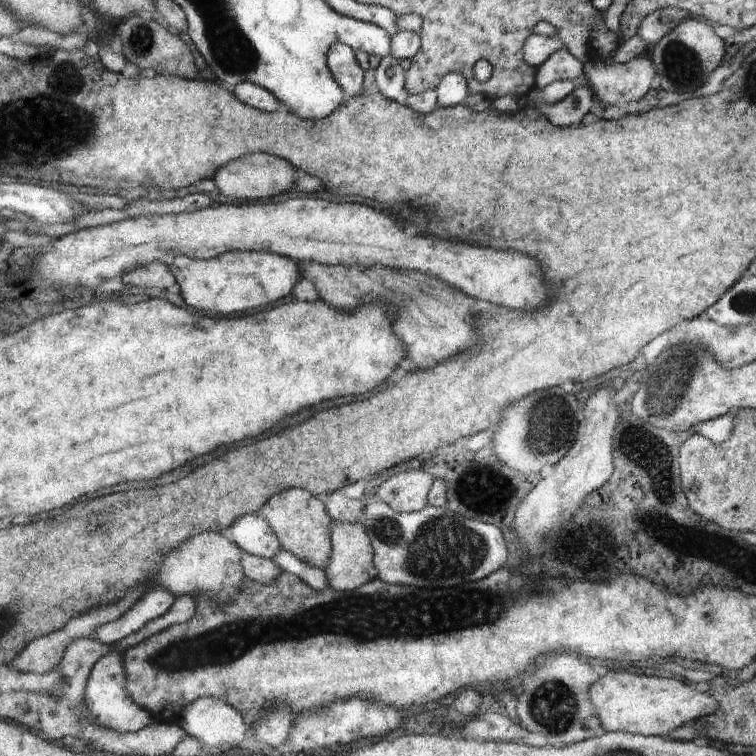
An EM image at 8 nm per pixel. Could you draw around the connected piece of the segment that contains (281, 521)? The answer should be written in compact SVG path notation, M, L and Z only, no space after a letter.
M289 489L270 498L259 515L270 522L283 549L311 566L326 569L330 565L334 519L327 510L324 498L315 496L307 489Z

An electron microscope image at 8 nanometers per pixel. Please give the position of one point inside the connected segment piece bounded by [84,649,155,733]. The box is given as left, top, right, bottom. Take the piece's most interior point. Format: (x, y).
(107, 700)

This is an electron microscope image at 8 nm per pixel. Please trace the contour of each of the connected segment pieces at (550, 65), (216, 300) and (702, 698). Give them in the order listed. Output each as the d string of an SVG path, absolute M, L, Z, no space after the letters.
M565 48L555 51L534 70L534 86L537 89L553 81L577 83L582 76L582 64Z
M255 250L221 253L212 259L174 257L168 266L177 279L181 296L189 306L223 316L283 300L293 292L296 282L302 278L299 262L277 253Z
M607 672L598 677L589 686L588 699L605 731L644 737L665 737L672 730L712 715L718 705L710 694L697 692L679 680L635 676L629 672Z

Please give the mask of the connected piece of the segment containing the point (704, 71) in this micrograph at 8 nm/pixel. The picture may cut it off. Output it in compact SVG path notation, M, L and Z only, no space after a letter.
M688 14L687 19L650 46L647 54L654 66L654 72L661 76L660 88L665 92L693 93L695 88L699 88L705 82L704 78L723 62L725 44L707 23Z

